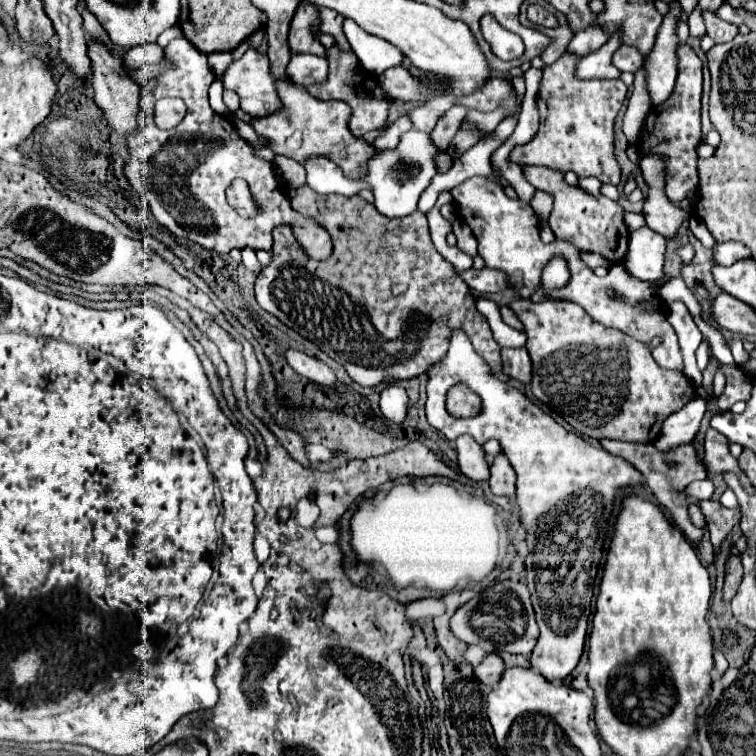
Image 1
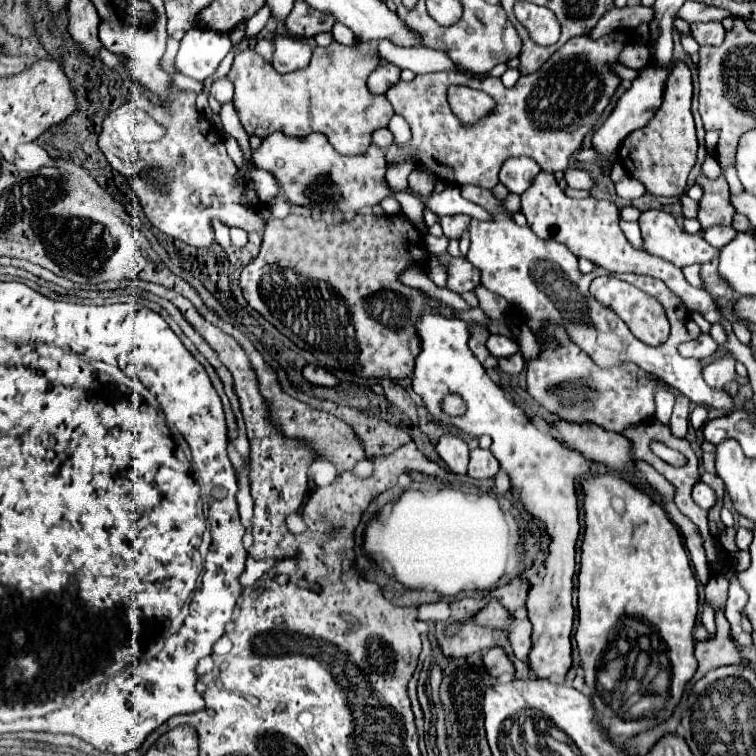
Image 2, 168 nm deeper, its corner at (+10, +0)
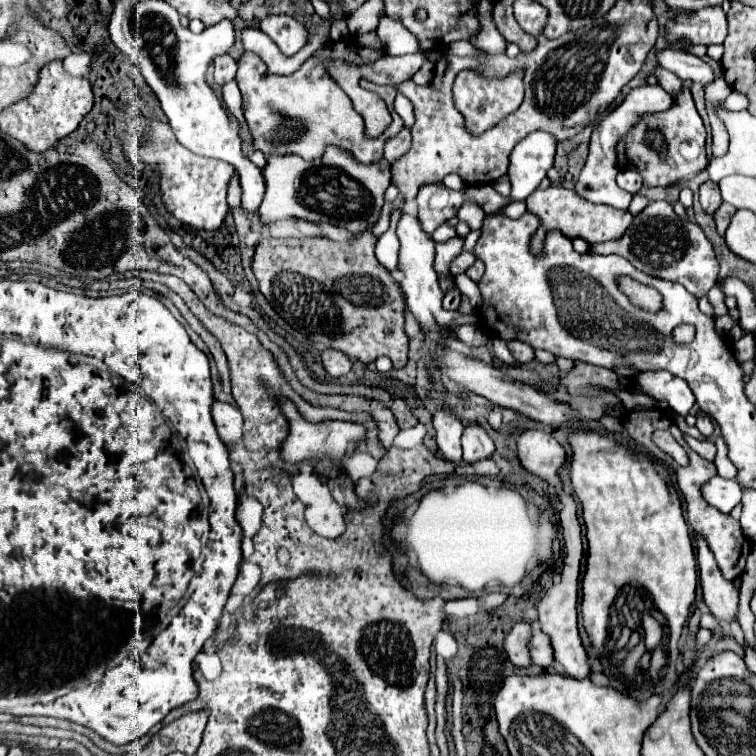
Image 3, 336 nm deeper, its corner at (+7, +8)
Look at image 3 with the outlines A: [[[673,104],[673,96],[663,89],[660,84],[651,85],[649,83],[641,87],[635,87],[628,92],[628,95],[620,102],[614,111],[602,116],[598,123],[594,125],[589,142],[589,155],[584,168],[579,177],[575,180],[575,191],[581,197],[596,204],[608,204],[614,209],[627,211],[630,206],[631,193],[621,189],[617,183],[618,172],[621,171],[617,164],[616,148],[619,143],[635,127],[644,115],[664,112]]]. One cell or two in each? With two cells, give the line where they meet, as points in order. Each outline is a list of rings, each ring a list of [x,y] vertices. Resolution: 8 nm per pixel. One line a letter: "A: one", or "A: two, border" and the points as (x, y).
A: one

